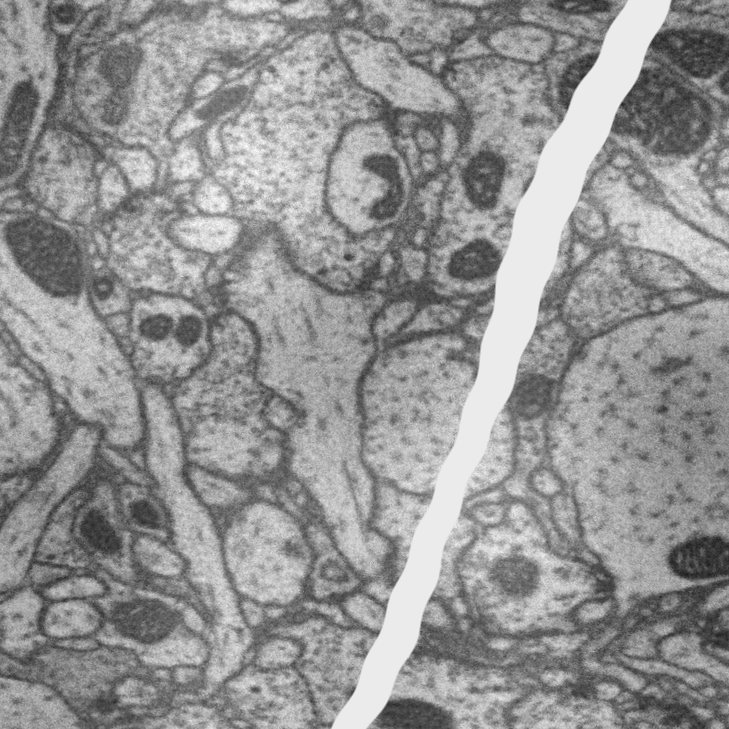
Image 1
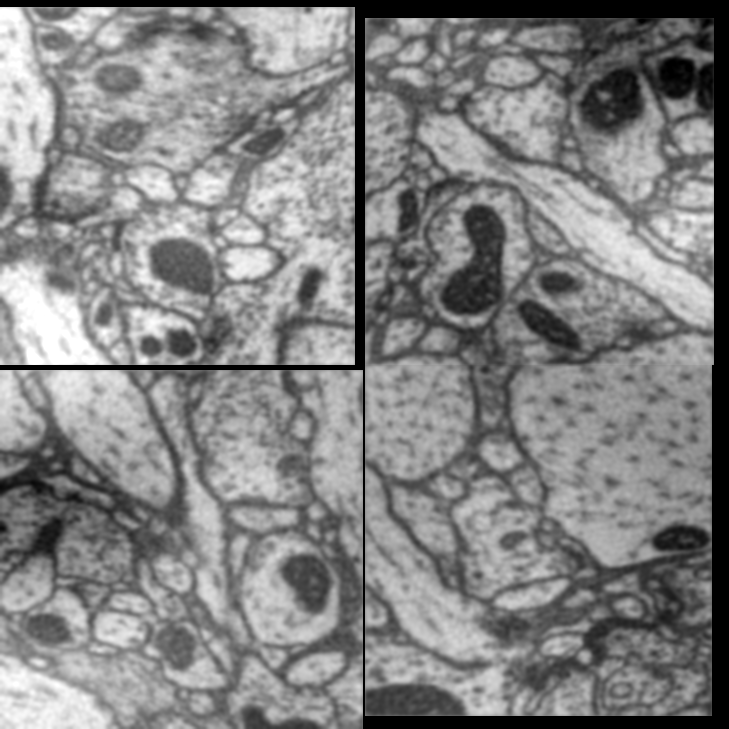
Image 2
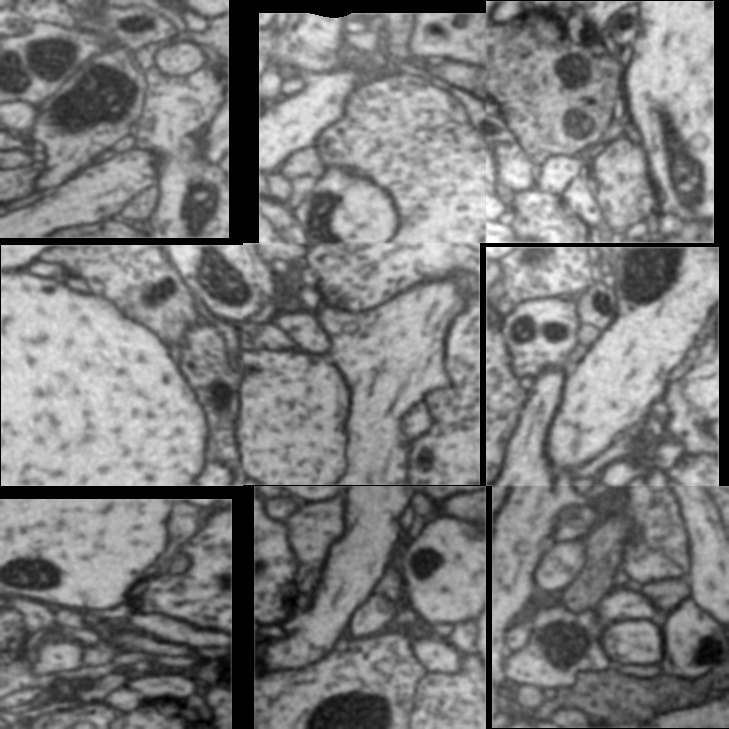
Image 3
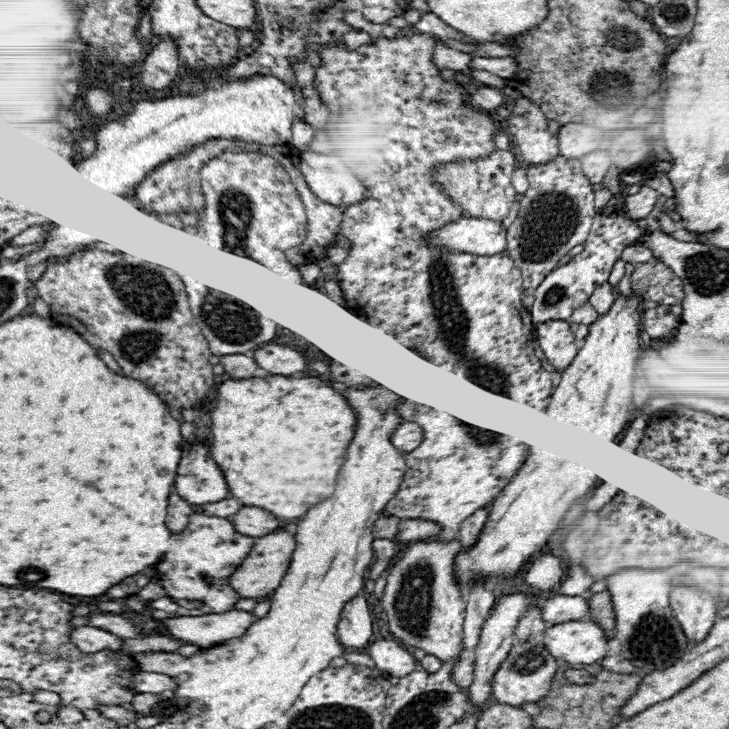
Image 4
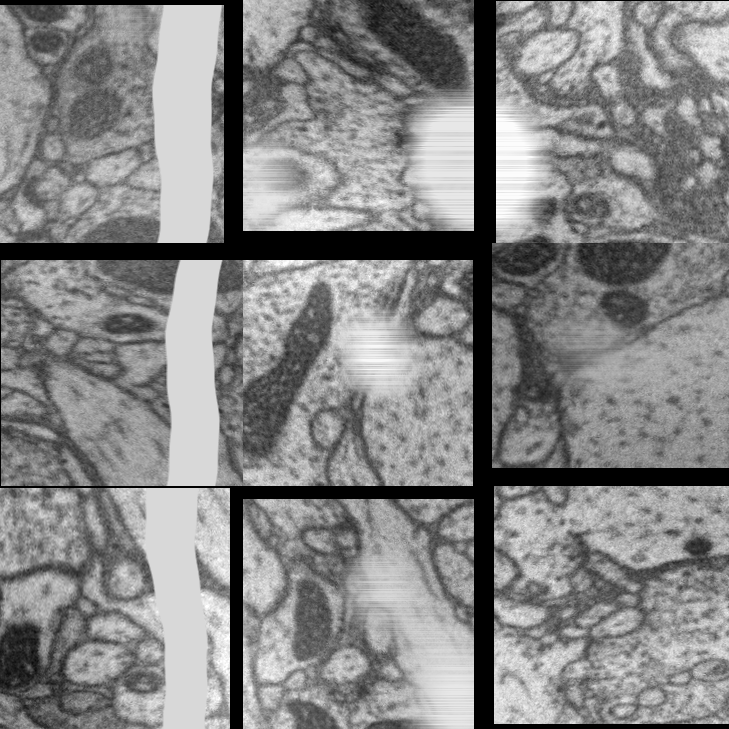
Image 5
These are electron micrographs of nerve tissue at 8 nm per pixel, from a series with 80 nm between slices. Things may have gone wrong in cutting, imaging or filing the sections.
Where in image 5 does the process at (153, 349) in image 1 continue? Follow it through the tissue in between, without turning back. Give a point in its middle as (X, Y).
(49, 283)

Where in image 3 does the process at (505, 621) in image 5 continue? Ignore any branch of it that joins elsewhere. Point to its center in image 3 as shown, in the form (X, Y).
(169, 629)

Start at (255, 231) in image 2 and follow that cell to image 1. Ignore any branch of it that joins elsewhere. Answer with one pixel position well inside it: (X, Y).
(212, 200)

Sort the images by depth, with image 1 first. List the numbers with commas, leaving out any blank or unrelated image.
1, 3, 2, 4, 5

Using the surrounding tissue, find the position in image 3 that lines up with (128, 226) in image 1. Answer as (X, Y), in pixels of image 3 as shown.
(570, 236)

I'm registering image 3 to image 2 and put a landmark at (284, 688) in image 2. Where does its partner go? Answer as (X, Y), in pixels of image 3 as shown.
(453, 672)

